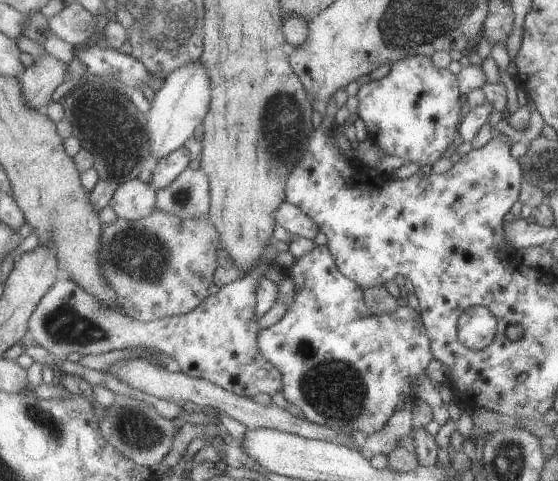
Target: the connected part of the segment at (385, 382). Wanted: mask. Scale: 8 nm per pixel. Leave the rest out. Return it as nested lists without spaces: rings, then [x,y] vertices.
[[[325,245],[315,246],[311,252],[307,252],[300,258],[295,259],[289,274],[293,284],[295,284],[295,298],[293,298],[293,302],[287,306],[287,310],[285,310],[283,318],[279,318],[279,322],[275,322],[275,324],[268,328],[260,329],[256,337],[259,353],[279,372],[280,394],[287,400],[287,403],[297,406],[303,413],[303,418],[312,424],[327,426],[327,428],[333,428],[333,430],[342,430],[343,434],[355,432],[364,436],[381,430],[391,417],[391,414],[399,408],[399,405],[402,405],[403,401],[407,400],[407,397],[413,395],[413,392],[410,390],[412,379],[425,374],[425,369],[430,360],[432,360],[431,350],[429,350],[429,338],[427,338],[425,328],[421,324],[420,312],[413,310],[407,305],[397,306],[393,312],[371,314],[365,307],[362,289],[353,280],[349,280],[349,278],[345,278],[345,276],[339,273]]]

